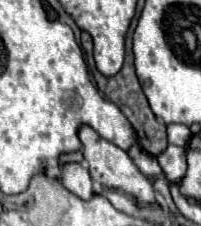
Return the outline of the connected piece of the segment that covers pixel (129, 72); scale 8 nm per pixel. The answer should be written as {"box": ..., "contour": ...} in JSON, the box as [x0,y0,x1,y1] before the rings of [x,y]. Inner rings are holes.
{"box":[81,32,167,156],"contour":[[[81,32],[81,48],[83,48],[83,52],[85,52],[87,64],[91,66],[91,72],[93,72],[93,78],[95,78],[97,86],[99,86],[99,92],[101,92],[107,100],[115,102],[115,104],[121,108],[121,112],[127,116],[127,120],[129,120],[129,122],[133,124],[133,128],[137,130],[137,138],[139,138],[139,144],[143,146],[143,150],[149,152],[149,154],[153,154],[153,156],[159,156],[159,154],[167,148],[167,134],[165,134],[165,128],[167,128],[167,126],[155,118],[155,114],[151,112],[151,108],[149,108],[149,104],[147,104],[147,98],[145,98],[141,86],[139,86],[139,80],[137,80],[137,76],[135,76],[133,54],[127,54],[125,64],[123,64],[123,68],[117,72],[117,76],[109,76],[109,78],[107,78],[107,76],[99,74],[97,68],[95,68],[95,64],[93,64],[93,40],[91,40],[91,36],[89,36],[87,32]]]}

